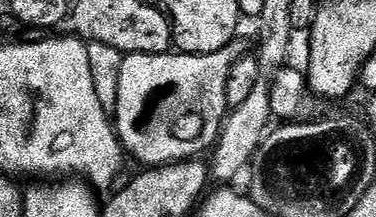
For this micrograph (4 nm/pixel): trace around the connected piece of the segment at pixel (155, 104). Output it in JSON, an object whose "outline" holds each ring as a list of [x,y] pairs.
{"outline":[[[232,42],[225,45],[223,49],[217,50],[215,53],[189,53],[178,50],[168,50],[166,52],[133,52],[123,57],[123,65],[121,66],[121,74],[119,75],[119,85],[117,86],[117,102],[113,109],[113,123],[118,131],[120,140],[123,141],[123,147],[128,153],[131,152],[139,160],[144,160],[144,165],[158,166],[160,164],[170,164],[178,162],[186,158],[196,157],[198,154],[212,147],[219,139],[219,132],[223,129],[223,122],[229,115],[227,101],[225,99],[225,89],[227,87],[227,79],[231,74],[231,68],[240,56],[244,55],[245,48],[239,45],[239,42]]]}

